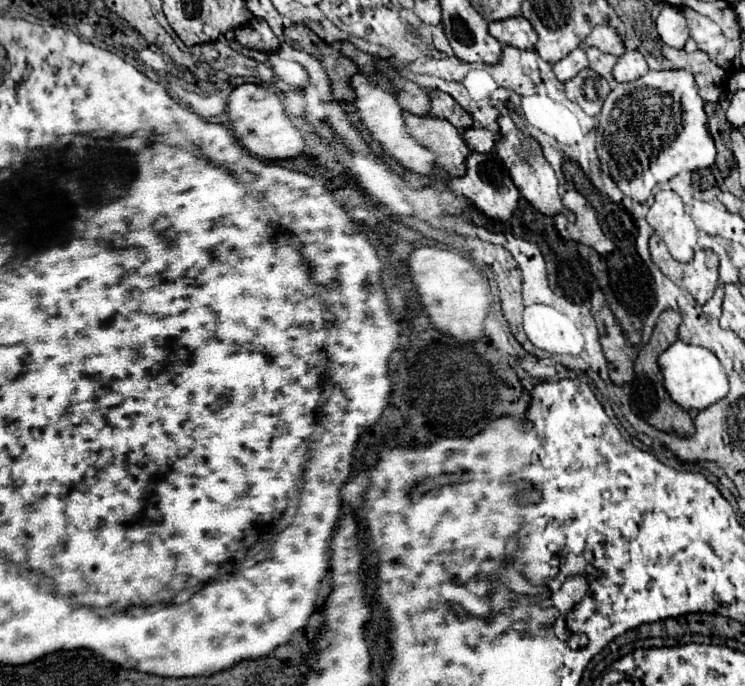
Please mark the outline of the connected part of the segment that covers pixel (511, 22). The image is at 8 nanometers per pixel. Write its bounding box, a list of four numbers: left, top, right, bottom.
[488,16,538,50]

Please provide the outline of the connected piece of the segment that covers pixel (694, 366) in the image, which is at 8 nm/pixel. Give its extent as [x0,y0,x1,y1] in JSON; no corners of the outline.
[658,340,728,412]

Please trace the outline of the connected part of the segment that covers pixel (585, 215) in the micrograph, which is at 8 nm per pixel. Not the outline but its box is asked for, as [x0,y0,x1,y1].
[556,190,614,256]

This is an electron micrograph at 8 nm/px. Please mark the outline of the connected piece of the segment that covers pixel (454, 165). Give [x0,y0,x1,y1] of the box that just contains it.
[404,114,470,176]

